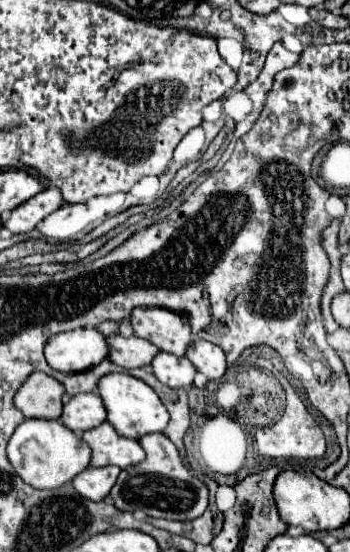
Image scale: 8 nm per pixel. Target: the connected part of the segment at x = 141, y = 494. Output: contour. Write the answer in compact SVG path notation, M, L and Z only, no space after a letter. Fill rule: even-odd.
M146 434L140 438L142 448L146 450L146 460L124 468L110 492L114 506L122 512L142 510L152 518L166 520L194 520L208 508L208 488L202 480L194 478L194 474L184 466L176 446L162 434ZM196 480L196 490L194 490Z

